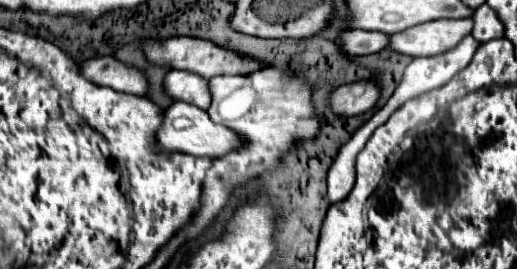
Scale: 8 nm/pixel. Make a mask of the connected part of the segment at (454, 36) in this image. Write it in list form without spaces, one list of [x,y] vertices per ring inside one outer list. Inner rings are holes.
[[[472,18],[434,20],[390,36],[390,48],[408,56],[438,56],[452,50],[474,28]]]

